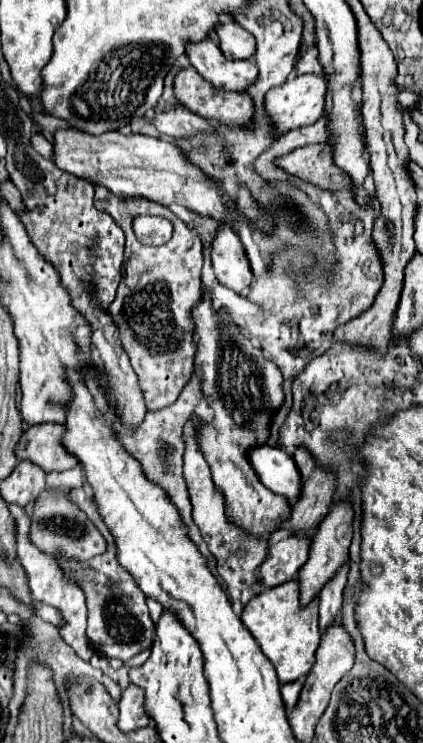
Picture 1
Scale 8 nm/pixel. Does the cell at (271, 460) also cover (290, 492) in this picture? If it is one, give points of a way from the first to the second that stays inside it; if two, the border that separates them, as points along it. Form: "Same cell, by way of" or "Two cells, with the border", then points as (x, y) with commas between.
Same cell, by way of (273, 472)

